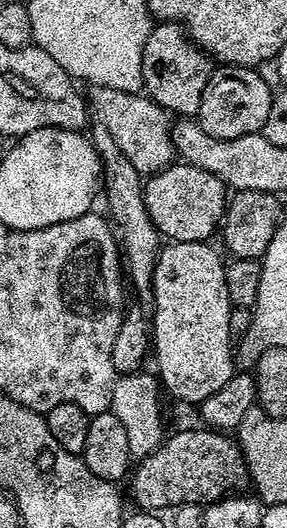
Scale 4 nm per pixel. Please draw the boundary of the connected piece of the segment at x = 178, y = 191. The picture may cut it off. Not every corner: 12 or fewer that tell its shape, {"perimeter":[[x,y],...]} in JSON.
{"perimeter":[[182,162],[148,175],[149,218],[171,242],[210,241],[229,189]]}

